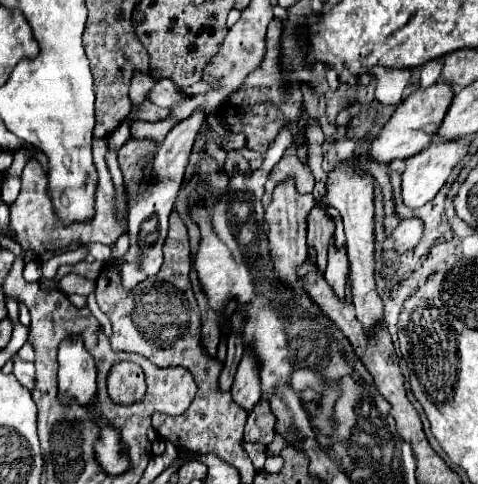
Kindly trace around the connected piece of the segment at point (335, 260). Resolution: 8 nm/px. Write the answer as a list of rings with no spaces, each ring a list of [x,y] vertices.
[[[330,241],[328,249],[328,267],[324,273],[328,285],[334,287],[334,293],[346,299],[346,277],[348,277],[348,259],[344,251],[338,251],[334,243]]]

